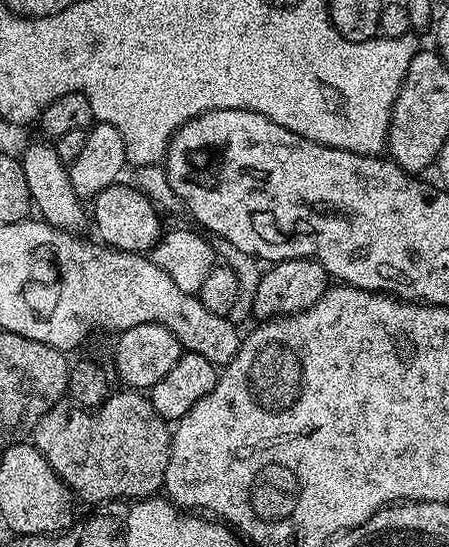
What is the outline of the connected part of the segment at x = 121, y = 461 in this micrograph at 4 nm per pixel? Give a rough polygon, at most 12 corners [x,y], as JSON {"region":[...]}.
{"region":[[146,393],[58,402],[33,445],[87,502],[163,490],[171,430]]}

